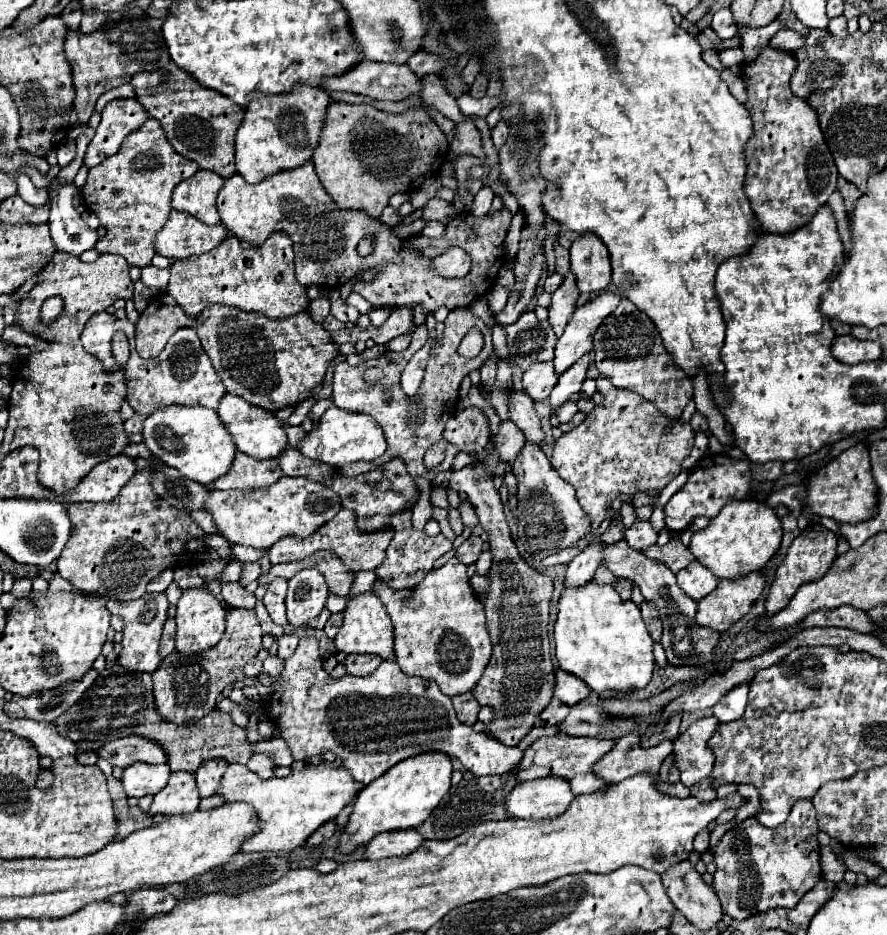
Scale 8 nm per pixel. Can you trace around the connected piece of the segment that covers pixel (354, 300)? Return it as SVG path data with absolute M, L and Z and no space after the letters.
M351 292L349 296L347 296L347 300L345 300L349 306L355 306L361 314L365 314L365 312L369 312L369 302L361 296L361 294L357 294L357 292Z

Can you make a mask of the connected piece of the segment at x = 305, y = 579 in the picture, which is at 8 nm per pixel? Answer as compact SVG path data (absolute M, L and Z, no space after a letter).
M299 570L291 580L287 588L285 608L287 608L287 620L293 626L303 626L311 618L319 616L319 612L325 606L327 600L327 584L323 574L317 570Z

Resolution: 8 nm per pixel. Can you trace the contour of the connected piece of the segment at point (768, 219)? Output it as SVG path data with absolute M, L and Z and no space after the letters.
M771 46L763 48L757 60L741 64L741 80L747 90L745 108L753 118L753 136L745 146L745 194L763 230L773 234L785 234L807 224L835 192L837 182L837 168L815 110L791 94L793 70L795 54Z

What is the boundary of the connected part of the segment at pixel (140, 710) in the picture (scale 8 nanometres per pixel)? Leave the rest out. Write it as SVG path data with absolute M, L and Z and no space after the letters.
M121 666L103 670L93 682L93 686L81 696L81 700L71 710L67 710L67 714L61 714L55 720L55 726L65 738L73 742L77 740L109 742L113 738L141 734L149 740L159 742L167 750L171 770L179 770L181 764L181 768L185 768L187 772L195 772L195 768L199 768L209 758L225 758L227 762L239 762L243 754L247 764L249 756L253 754L245 730L235 726L231 716L219 712L217 708L191 726L177 726L163 722L155 710L151 694L151 674L135 674L123 670Z

